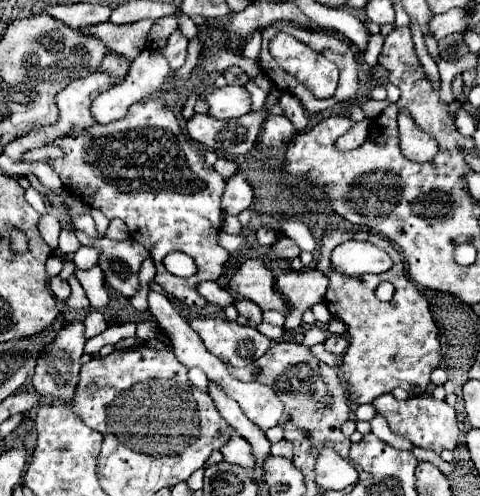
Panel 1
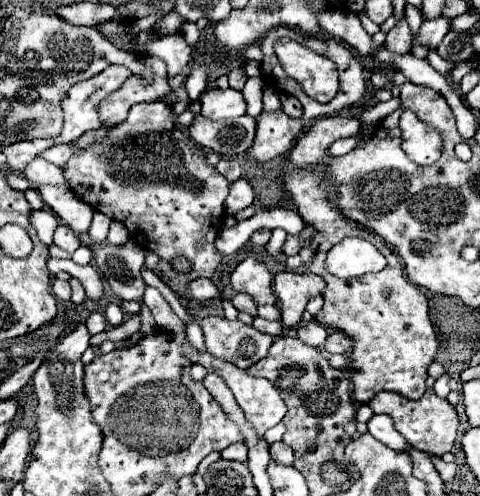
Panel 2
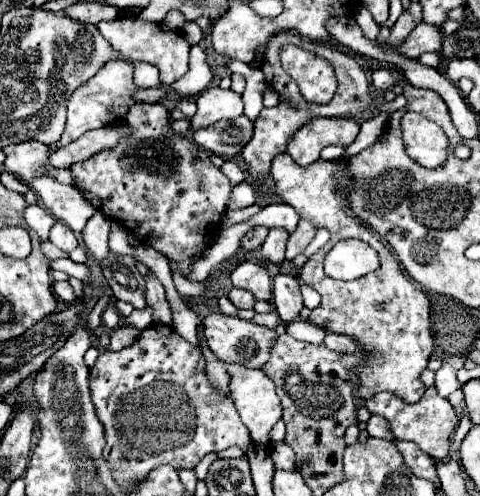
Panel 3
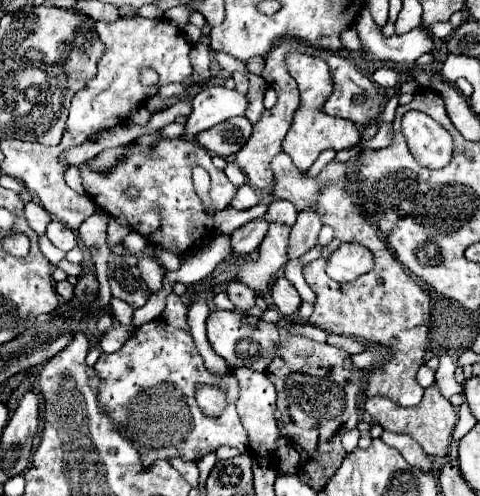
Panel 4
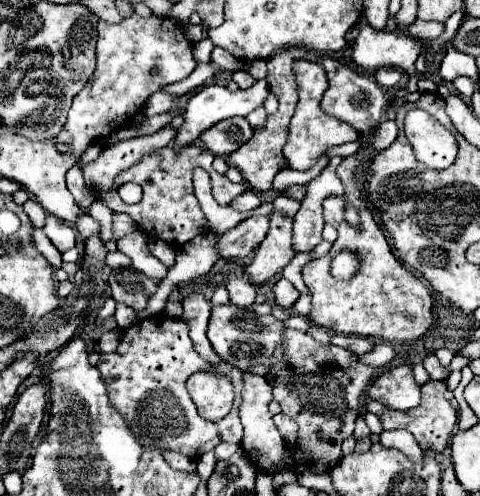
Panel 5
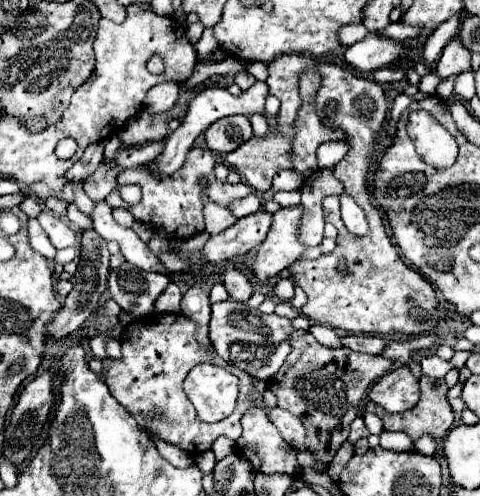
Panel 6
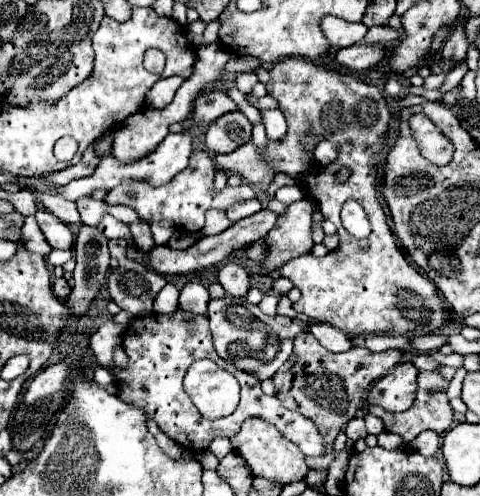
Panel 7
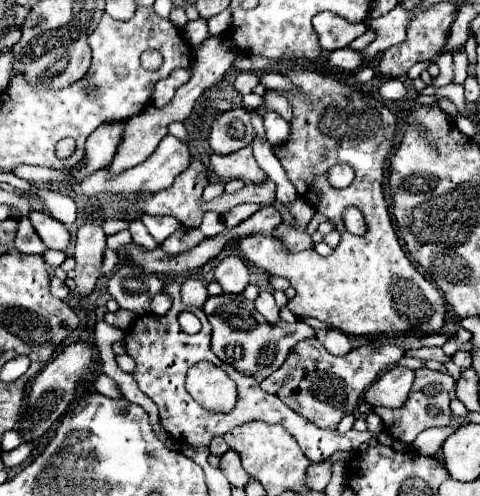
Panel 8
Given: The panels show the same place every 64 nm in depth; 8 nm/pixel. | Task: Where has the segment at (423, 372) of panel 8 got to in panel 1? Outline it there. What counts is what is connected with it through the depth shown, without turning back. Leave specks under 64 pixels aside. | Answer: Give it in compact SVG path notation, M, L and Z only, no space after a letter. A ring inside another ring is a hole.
M382 394L372 404L374 404L376 412L388 420L392 432L408 438L418 448L434 450L436 454L440 454L442 450L454 450L460 442L460 430L458 430L458 420L456 420L454 408L448 406L444 400L442 402L436 400L432 394L414 396L408 400L398 400L392 394Z

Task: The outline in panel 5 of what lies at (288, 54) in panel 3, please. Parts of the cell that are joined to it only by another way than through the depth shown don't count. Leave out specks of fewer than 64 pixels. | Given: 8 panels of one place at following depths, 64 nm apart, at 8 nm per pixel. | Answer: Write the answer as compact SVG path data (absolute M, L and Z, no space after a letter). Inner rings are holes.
M302 60L294 66L293 72L296 76L300 100L296 106L296 114L290 122L290 132L288 132L288 142L284 146L284 156L286 156L292 170L306 172L318 162L318 158L322 156L322 150L326 150L326 146L354 142L359 139L359 136L358 132L352 130L348 124L322 112L320 101L328 87L328 82L326 82L326 72L324 72L324 68L320 68L320 64L312 64L312 62ZM340 138L347 138L347 141L340 141Z

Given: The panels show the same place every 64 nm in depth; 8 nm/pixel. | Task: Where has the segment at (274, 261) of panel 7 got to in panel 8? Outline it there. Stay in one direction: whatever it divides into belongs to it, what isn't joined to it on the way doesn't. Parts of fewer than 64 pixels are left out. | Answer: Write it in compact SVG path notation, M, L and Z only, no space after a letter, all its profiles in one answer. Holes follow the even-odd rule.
M298 198L298 200L292 204L292 214L294 214L298 226L306 226L306 224L312 220L314 212L316 212L316 210L314 210L306 200L300 200L300 198ZM280 224L274 232L274 236L282 238L282 242L292 250L292 252L300 252L300 250L306 250L306 248L312 248L312 240L308 234L302 232L302 228L290 228L286 224Z

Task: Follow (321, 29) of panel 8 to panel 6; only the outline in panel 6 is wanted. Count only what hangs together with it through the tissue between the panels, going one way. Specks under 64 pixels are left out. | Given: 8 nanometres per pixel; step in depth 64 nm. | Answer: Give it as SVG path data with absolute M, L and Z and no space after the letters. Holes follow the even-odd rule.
M346 24L338 28L338 40L342 46L352 46L354 42L360 42L368 30L362 24Z

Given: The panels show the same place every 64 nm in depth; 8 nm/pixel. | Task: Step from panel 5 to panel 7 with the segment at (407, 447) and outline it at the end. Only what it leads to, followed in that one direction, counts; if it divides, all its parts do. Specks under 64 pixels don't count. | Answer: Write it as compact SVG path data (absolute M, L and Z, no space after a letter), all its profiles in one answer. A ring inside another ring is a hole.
M382 432L382 434L378 434L378 446L386 448L386 450L398 450L404 446L404 440L400 440L400 436L396 436L396 434Z

